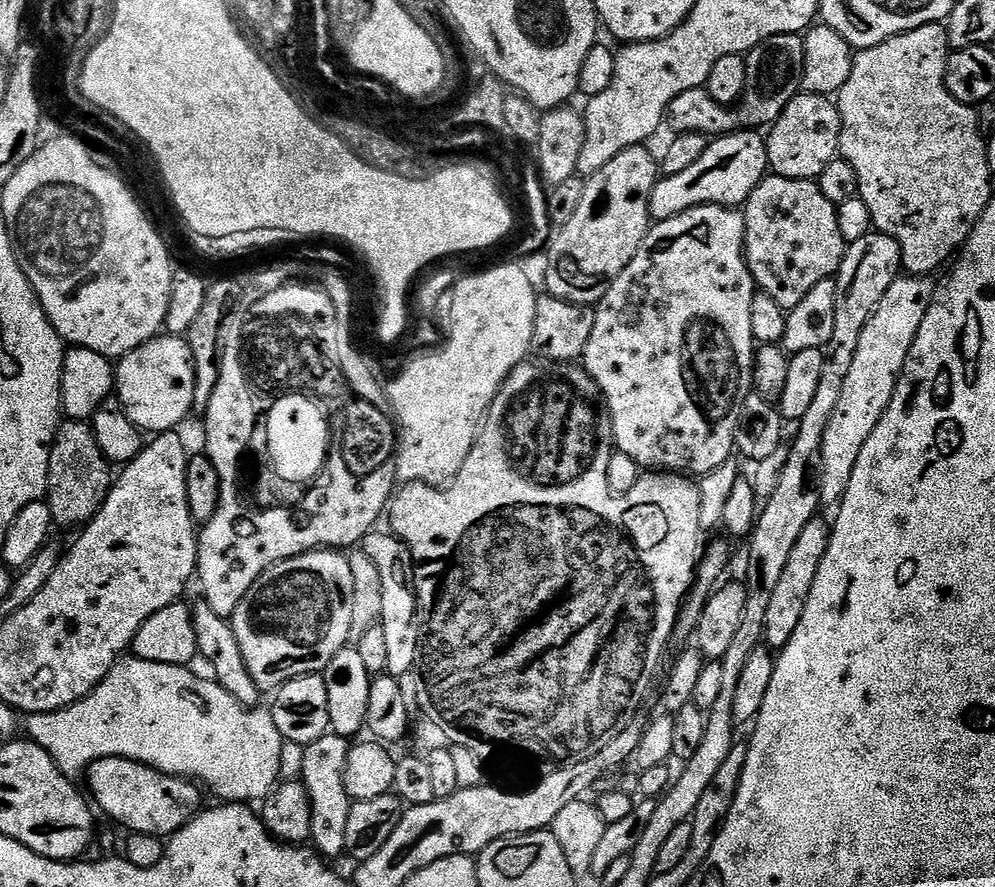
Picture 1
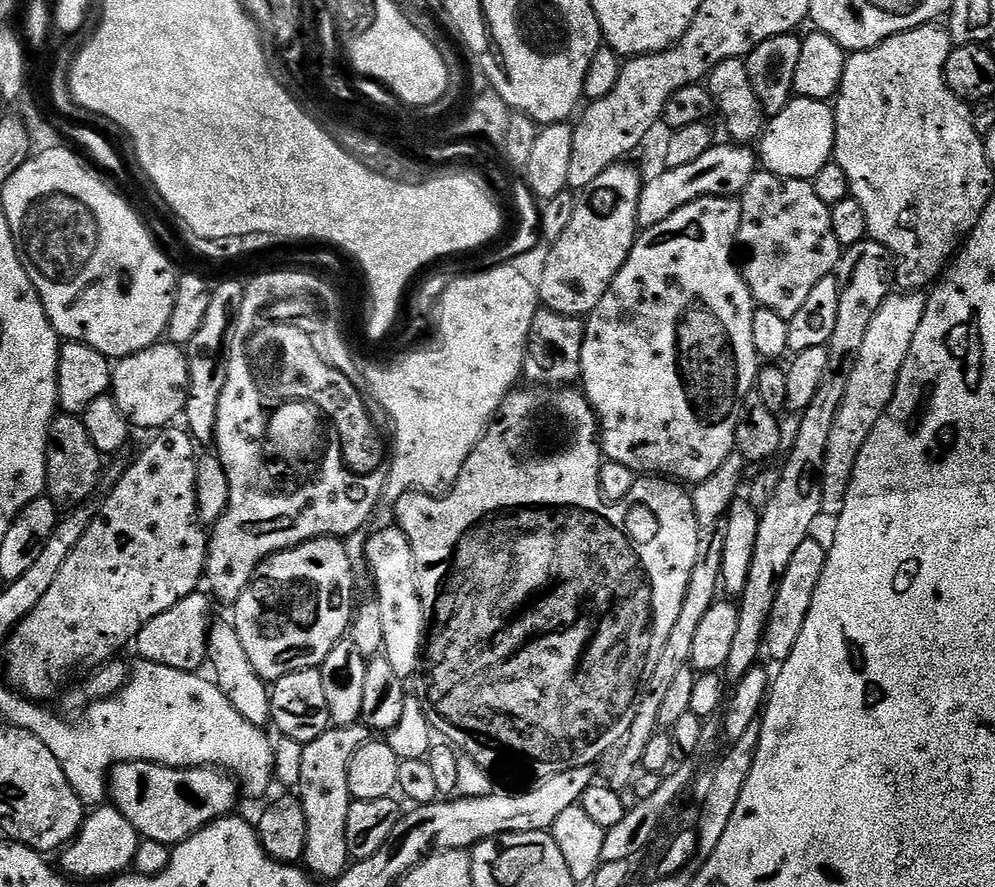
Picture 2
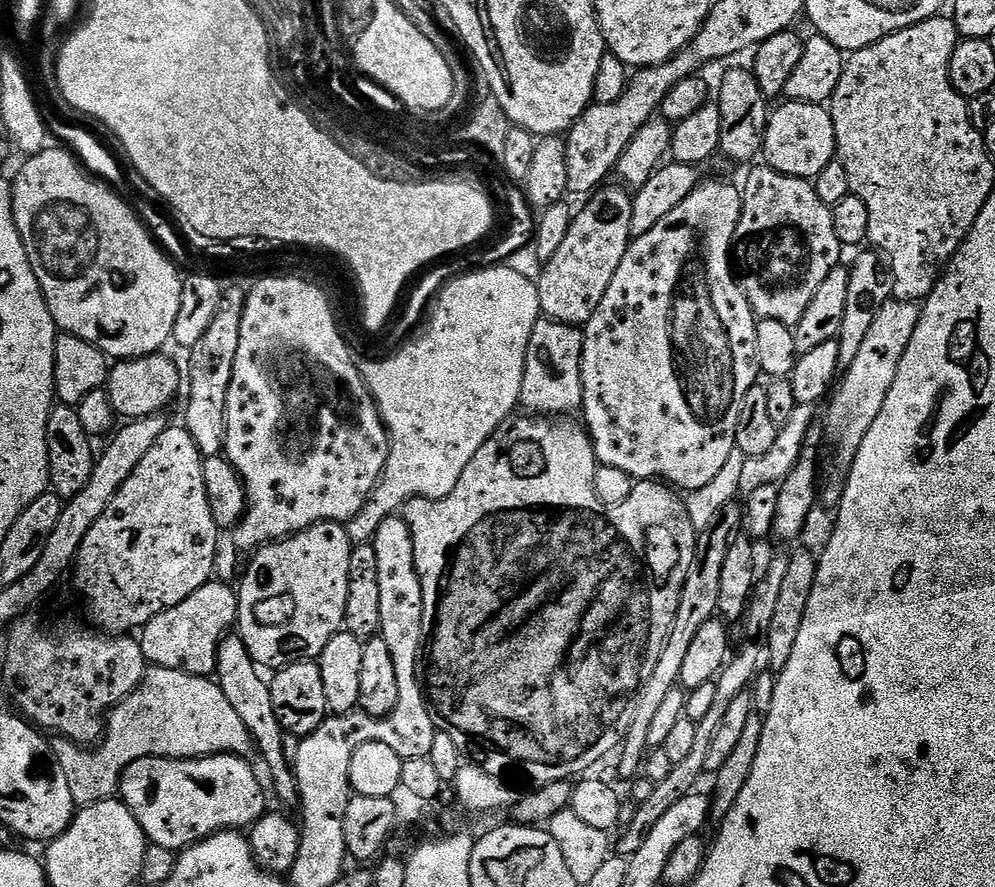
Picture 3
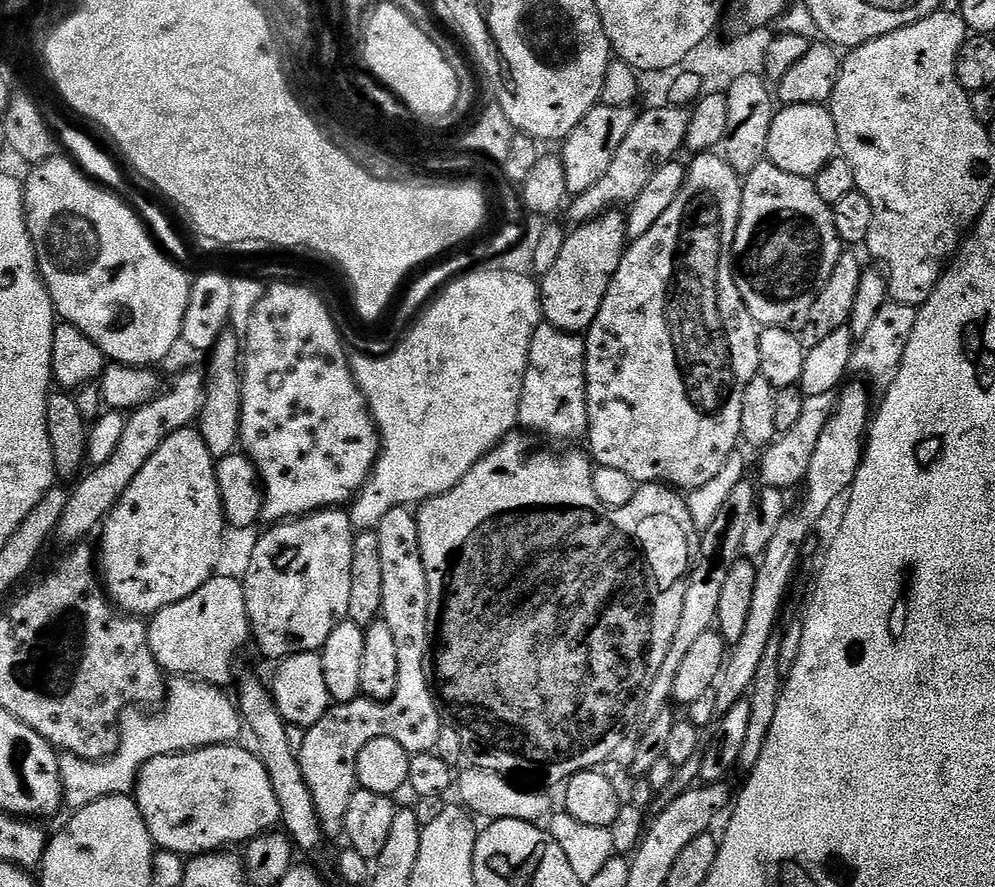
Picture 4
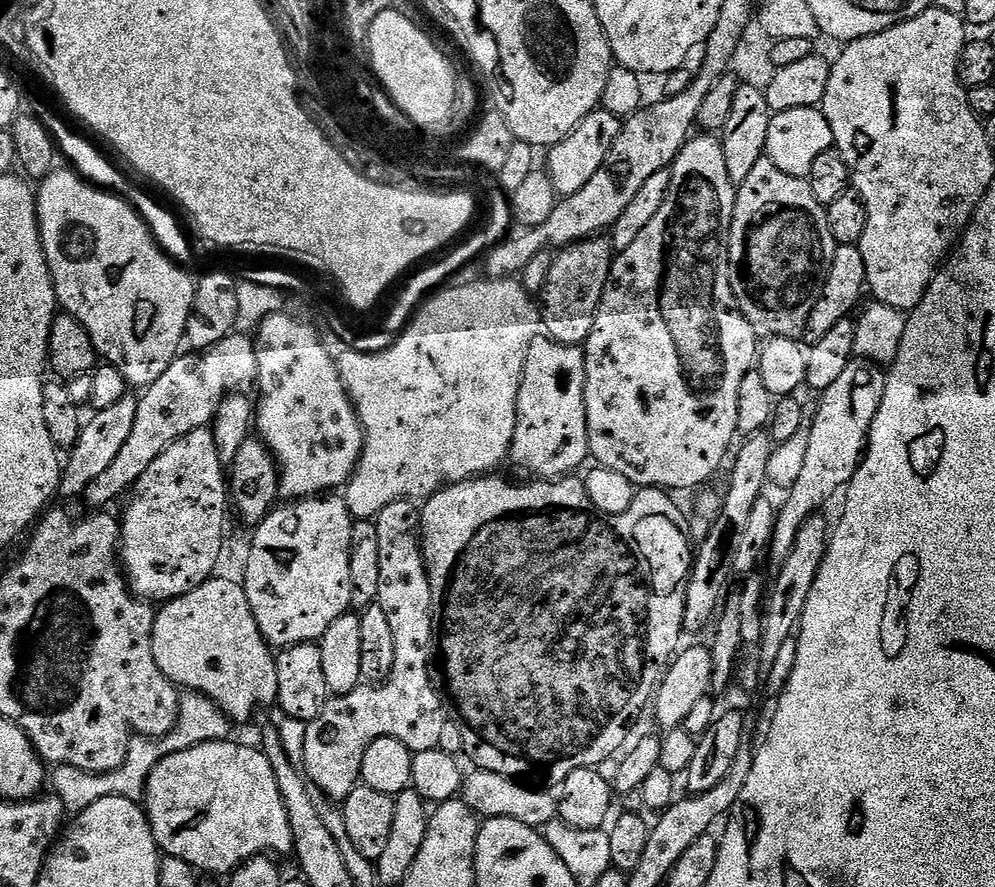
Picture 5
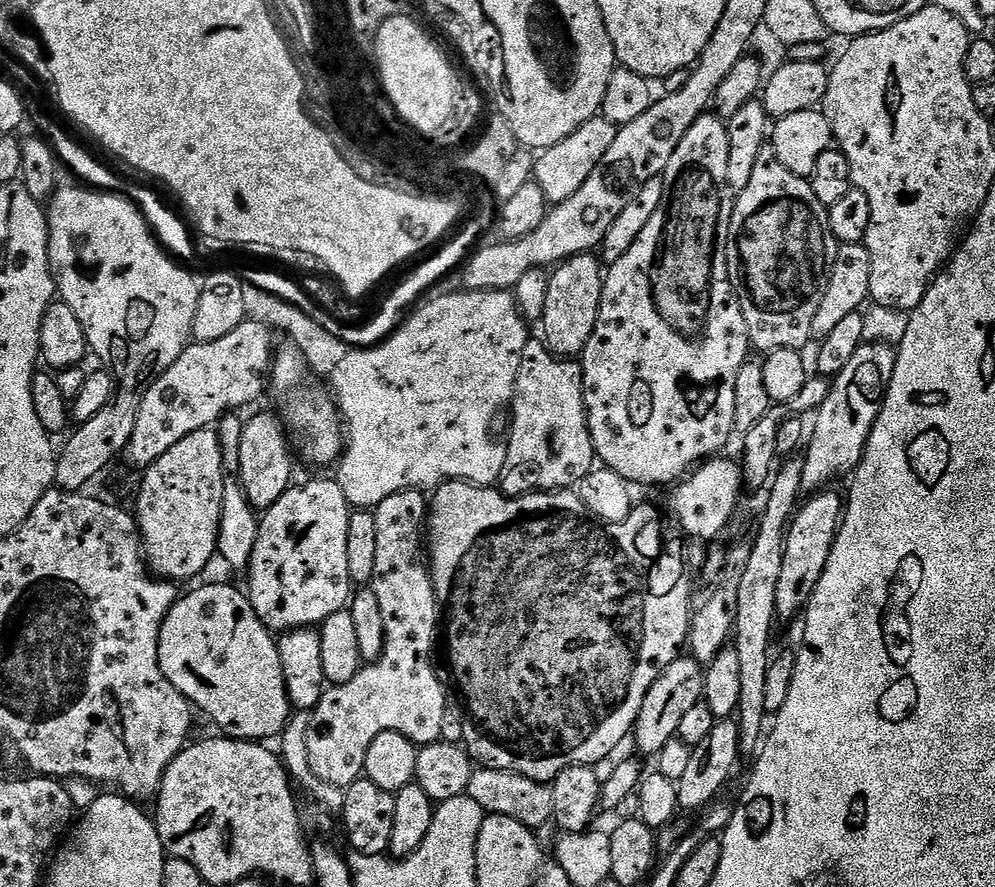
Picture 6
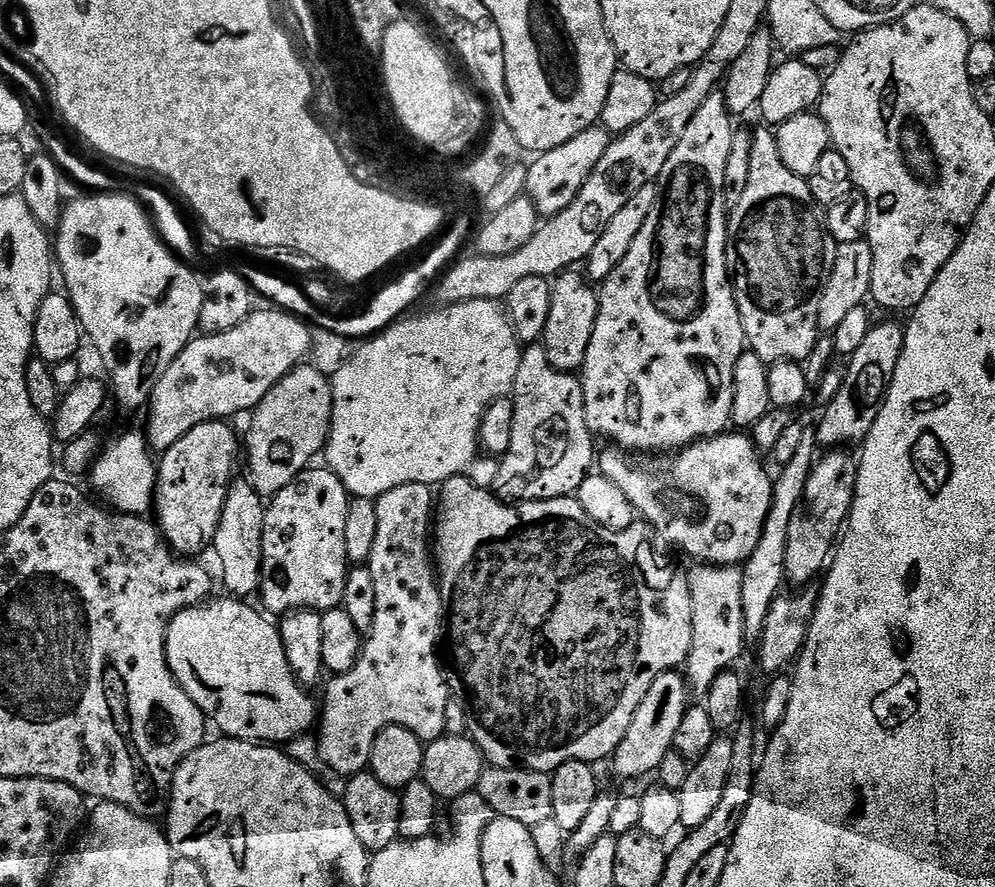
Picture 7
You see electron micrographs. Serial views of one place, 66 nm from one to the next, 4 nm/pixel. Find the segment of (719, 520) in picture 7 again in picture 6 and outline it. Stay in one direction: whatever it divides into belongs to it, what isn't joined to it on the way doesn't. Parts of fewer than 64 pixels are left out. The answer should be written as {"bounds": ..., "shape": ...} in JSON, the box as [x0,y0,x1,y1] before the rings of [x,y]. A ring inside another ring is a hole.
{"bounds":[671,459,746,542],"shape":[[[720,459],[705,460],[691,475],[671,489],[672,512],[676,515],[677,522],[696,540],[716,542],[721,539],[724,527],[731,522],[732,515],[740,504],[740,491],[745,491],[746,488],[741,465],[735,459]]]}

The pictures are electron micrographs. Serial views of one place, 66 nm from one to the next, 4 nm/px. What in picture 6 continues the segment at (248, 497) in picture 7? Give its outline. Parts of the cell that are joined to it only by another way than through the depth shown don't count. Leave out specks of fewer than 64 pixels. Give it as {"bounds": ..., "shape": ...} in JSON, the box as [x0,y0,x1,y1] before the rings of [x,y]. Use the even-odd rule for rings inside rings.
{"bounds":[217,413,259,569],"shape":[[[227,413],[218,422],[217,436],[223,452],[223,510],[220,515],[219,542],[217,553],[232,567],[245,569],[252,558],[255,542],[257,542],[259,530],[259,515],[249,499],[246,498],[245,488],[240,478],[241,466],[239,465],[239,447],[241,446],[244,420],[237,413]]]}

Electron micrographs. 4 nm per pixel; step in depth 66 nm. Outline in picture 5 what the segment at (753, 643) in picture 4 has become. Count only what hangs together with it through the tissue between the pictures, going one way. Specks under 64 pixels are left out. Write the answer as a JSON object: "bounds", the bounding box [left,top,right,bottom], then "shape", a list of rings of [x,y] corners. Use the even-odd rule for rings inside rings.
{"bounds":[770,358,888,566],"shape":[[[854,358],[851,362],[846,366],[846,370],[842,370],[842,374],[836,381],[834,382],[834,386],[830,386],[823,394],[819,397],[820,406],[816,410],[816,417],[811,417],[810,427],[809,427],[809,445],[807,447],[807,455],[806,462],[803,463],[803,469],[799,472],[799,477],[796,482],[794,482],[792,488],[787,489],[786,495],[788,496],[784,500],[784,505],[779,505],[778,511],[774,516],[774,523],[772,526],[772,538],[770,541],[770,560],[772,556],[772,560],[774,562],[773,565],[779,566],[783,564],[786,558],[790,558],[790,550],[794,550],[794,538],[798,538],[798,530],[802,530],[802,526],[806,526],[806,522],[812,516],[817,515],[821,511],[820,507],[823,506],[824,503],[827,502],[831,496],[839,497],[841,493],[845,491],[848,487],[848,483],[854,478],[854,474],[858,470],[858,466],[860,465],[861,460],[864,459],[864,454],[868,446],[868,435],[870,434],[870,430],[872,429],[872,423],[874,422],[874,418],[878,414],[878,406],[882,402],[882,394],[886,390],[886,386],[888,385],[888,377],[886,375],[885,369],[881,367],[879,364],[873,363],[872,360],[862,360],[859,358]]]}

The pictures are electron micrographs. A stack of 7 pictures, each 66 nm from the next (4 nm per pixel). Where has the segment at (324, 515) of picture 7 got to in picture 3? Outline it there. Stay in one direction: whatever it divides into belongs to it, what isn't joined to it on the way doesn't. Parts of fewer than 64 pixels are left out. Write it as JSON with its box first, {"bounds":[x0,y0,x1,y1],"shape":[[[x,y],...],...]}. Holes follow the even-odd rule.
{"bounds":[238,522,354,670],"shape":[[[329,522],[326,524],[315,524],[306,530],[296,532],[293,536],[287,536],[284,540],[273,540],[272,543],[264,545],[255,553],[256,556],[248,564],[248,569],[239,577],[238,583],[238,634],[242,642],[246,642],[246,650],[255,658],[261,669],[279,670],[297,664],[303,660],[319,661],[322,650],[326,650],[326,642],[334,638],[337,632],[344,628],[344,615],[346,614],[346,598],[348,597],[348,587],[350,586],[350,554],[354,545],[348,537],[347,527],[340,522]]]}

